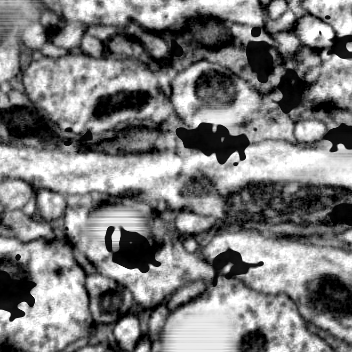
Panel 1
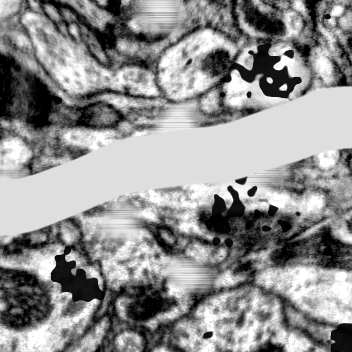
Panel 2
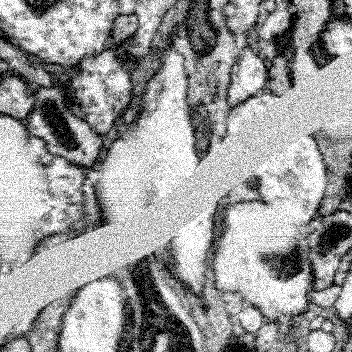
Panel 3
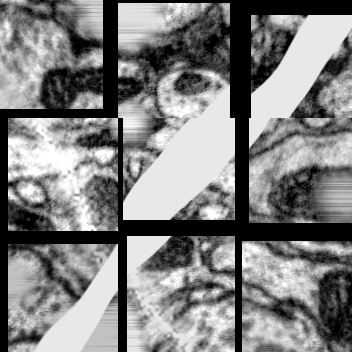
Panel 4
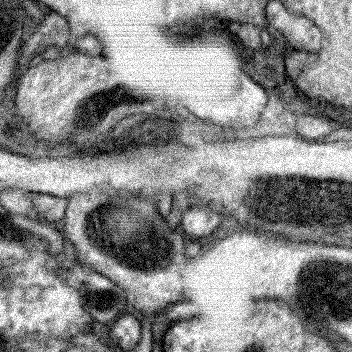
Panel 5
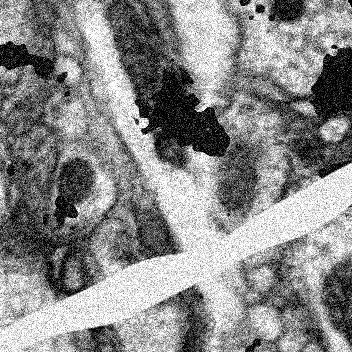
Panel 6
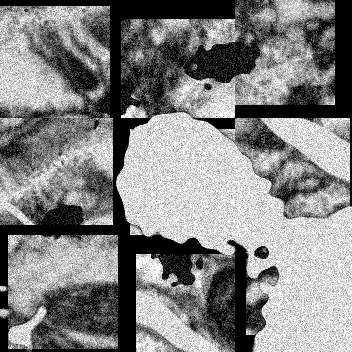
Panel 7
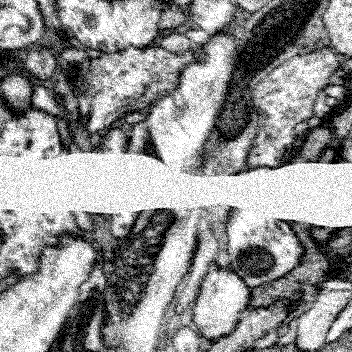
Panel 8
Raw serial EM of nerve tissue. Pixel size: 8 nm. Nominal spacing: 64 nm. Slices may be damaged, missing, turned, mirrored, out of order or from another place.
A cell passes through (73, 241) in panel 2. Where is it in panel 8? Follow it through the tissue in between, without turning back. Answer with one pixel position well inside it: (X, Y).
(175, 44)

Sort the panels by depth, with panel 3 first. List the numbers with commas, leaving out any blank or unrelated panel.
3, 2, 8, 6, 1, 5, 4, 7

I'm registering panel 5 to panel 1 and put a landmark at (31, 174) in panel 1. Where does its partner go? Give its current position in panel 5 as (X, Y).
(27, 179)

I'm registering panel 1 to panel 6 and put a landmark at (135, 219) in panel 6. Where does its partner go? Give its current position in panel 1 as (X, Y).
(146, 126)

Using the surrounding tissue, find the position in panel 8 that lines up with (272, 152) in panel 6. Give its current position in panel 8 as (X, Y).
(96, 79)

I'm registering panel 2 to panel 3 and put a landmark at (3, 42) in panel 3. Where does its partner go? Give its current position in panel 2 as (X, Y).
(80, 345)

